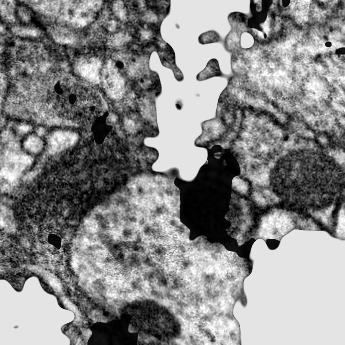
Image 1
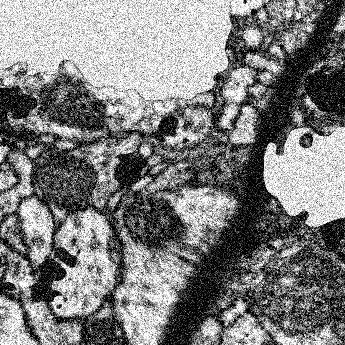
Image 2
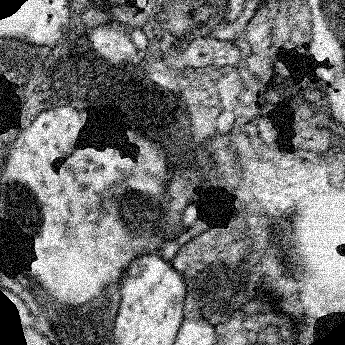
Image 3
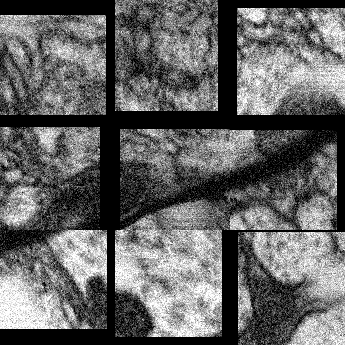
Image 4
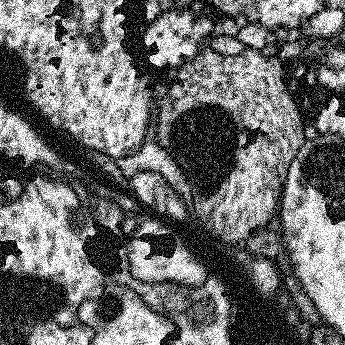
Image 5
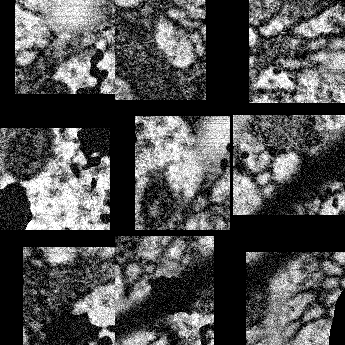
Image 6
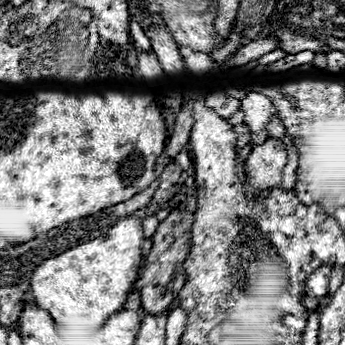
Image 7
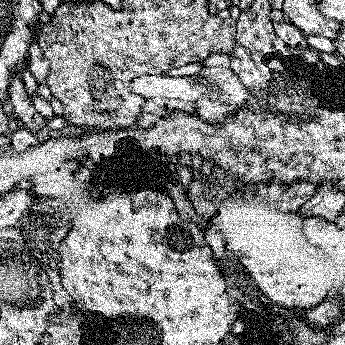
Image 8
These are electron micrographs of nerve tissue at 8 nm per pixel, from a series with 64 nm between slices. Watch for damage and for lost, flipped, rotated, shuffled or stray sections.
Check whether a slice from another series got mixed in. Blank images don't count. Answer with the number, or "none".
5

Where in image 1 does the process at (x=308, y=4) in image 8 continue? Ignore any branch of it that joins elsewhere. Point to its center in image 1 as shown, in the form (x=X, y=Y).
(x=297, y=3)

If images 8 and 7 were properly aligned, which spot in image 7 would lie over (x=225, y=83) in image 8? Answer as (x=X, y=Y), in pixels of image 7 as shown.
(x=264, y=190)

